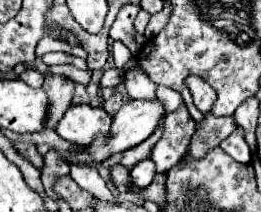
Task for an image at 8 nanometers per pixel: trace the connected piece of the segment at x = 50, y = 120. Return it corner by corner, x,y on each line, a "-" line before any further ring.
47,75
43,83
43,91
47,93
47,125
45,129
55,129
57,121
63,117
63,111
71,105
73,83
63,75

